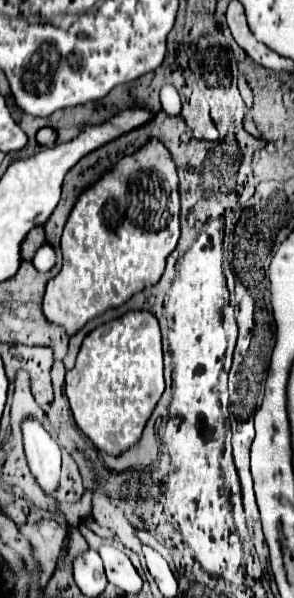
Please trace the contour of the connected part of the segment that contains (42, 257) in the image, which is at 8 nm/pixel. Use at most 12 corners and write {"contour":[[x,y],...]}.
{"contour":[[48,242],[36,250],[32,264],[48,272],[56,264],[56,250]]}

